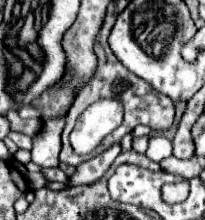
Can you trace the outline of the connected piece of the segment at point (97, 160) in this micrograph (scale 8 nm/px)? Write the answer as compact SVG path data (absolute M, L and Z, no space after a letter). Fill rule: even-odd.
M112 144L108 150L104 150L102 154L90 158L88 162L80 164L76 168L76 174L70 178L70 186L76 186L76 184L90 184L90 182L96 182L100 176L106 174L106 170L110 168L110 164L114 162L114 158L122 152L120 144Z

